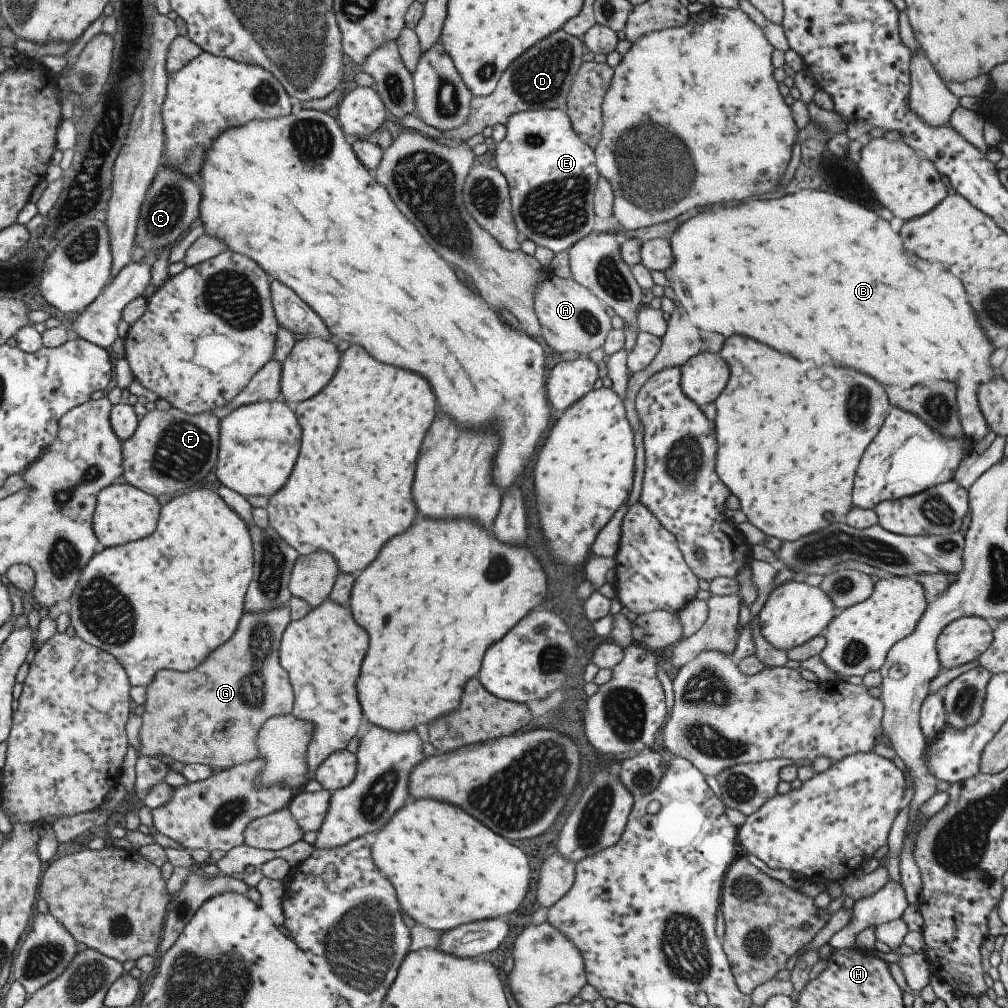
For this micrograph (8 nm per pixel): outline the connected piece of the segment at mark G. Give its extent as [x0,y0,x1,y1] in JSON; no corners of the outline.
[136,605,293,770]

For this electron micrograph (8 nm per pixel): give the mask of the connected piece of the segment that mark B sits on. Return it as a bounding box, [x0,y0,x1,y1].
[664,189,995,394]

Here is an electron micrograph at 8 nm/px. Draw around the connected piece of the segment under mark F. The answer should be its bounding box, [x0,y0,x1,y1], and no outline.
[121,408,218,496]

